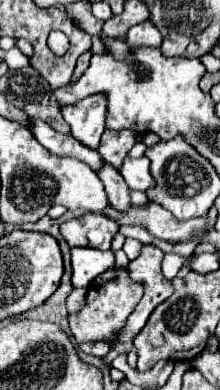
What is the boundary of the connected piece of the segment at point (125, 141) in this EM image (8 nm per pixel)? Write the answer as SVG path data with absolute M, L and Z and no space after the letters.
M105 130L103 136L101 136L101 144L99 144L97 152L103 156L105 162L119 168L119 164L123 164L123 158L127 156L127 152L133 148L135 142L137 142L135 132L127 132L127 130L111 132L111 130Z

